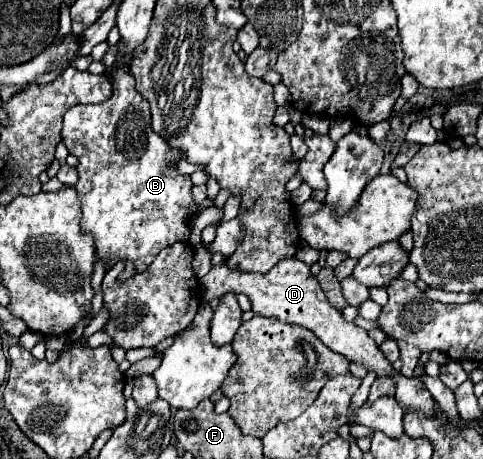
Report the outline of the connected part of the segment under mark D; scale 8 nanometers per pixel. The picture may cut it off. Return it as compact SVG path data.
M294 257L282 259L282 263L276 263L276 267L272 267L272 271L268 271L264 275L228 269L228 263L222 261L222 263L214 265L200 279L200 289L202 289L202 297L206 301L210 301L214 297L218 299L226 291L244 293L252 301L254 313L266 315L266 317L272 315L272 317L276 317L276 319L280 319L284 323L302 325L302 327L310 329L334 353L340 353L346 359L350 359L350 361L354 361L358 365L364 365L366 369L374 369L378 377L382 377L382 375L392 377L396 381L396 399L402 405L402 409L422 409L430 417L434 417L432 415L432 409L434 409L436 401L432 399L432 395L428 393L428 389L424 387L424 383L418 377L404 377L396 369L392 369L392 365L388 363L388 359L384 359L384 355L376 347L374 339L370 339L370 335L364 329L356 327L354 323L344 321L342 313L328 303L324 291L320 289L320 283L314 277L308 275L308 265L304 265L302 261L296 261Z

